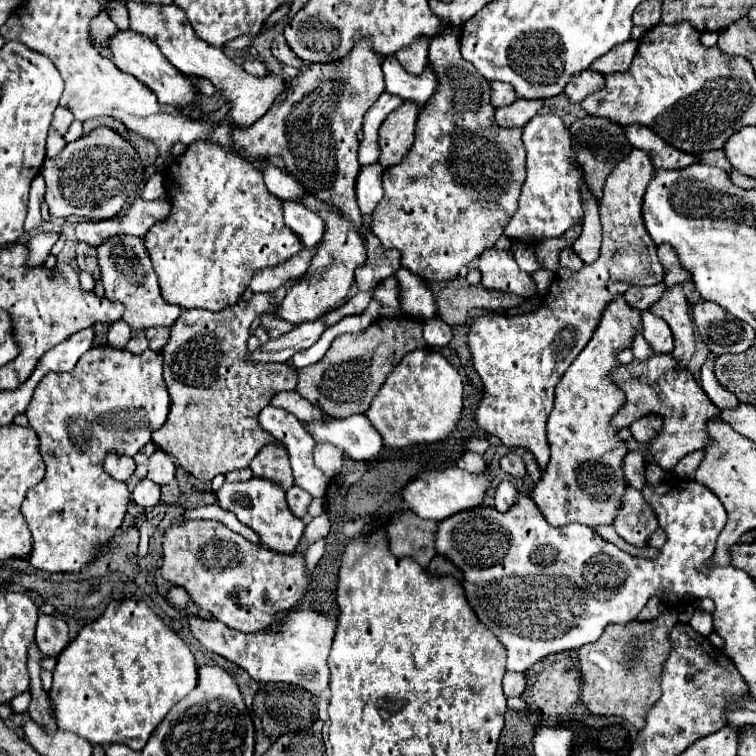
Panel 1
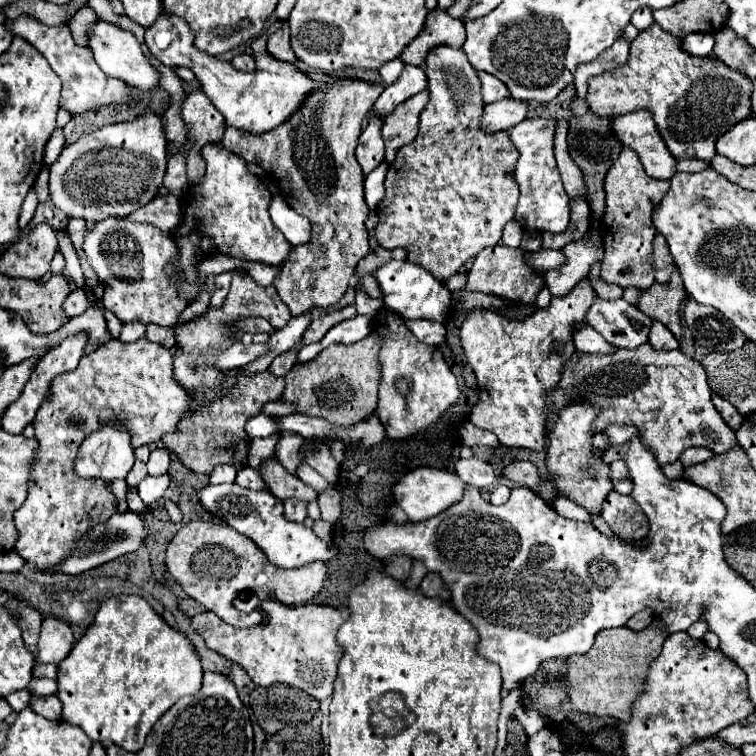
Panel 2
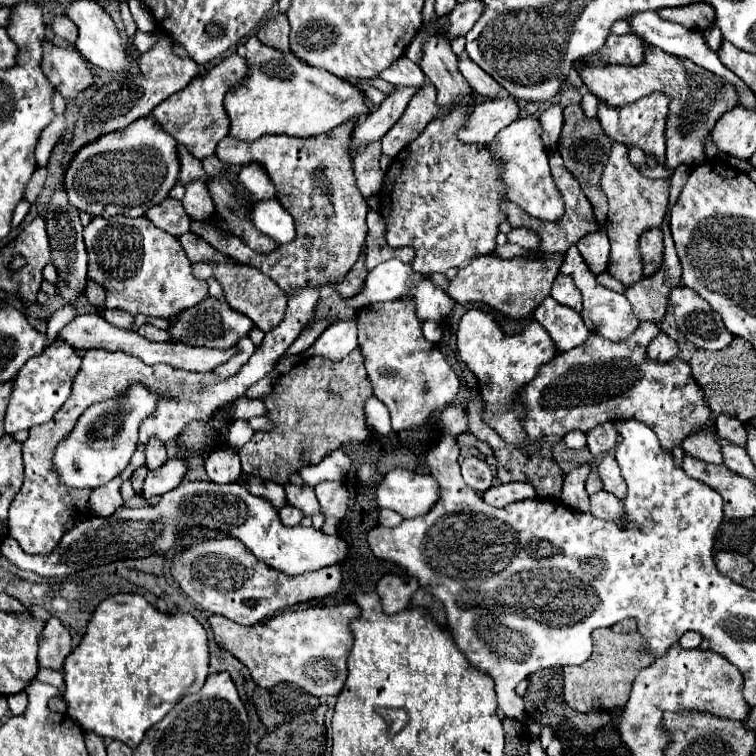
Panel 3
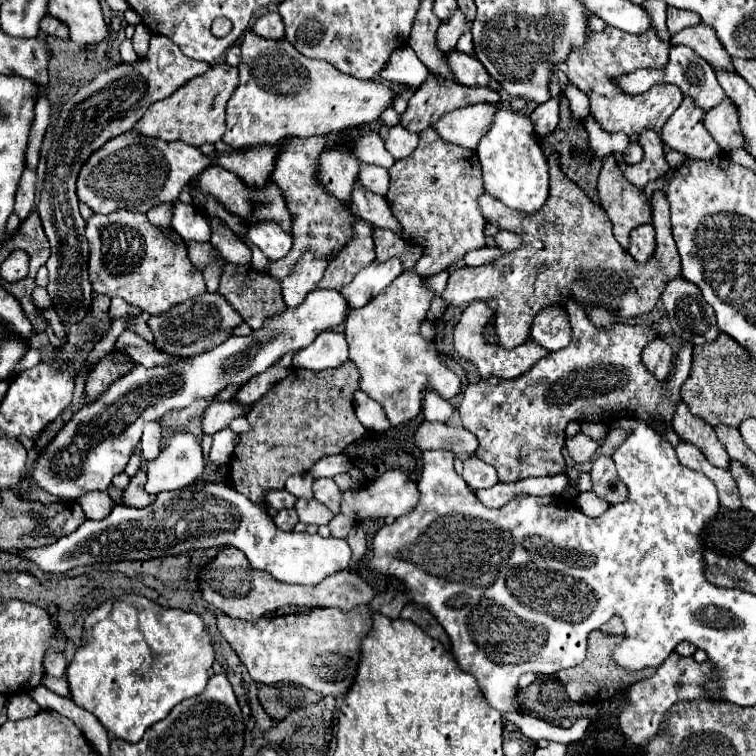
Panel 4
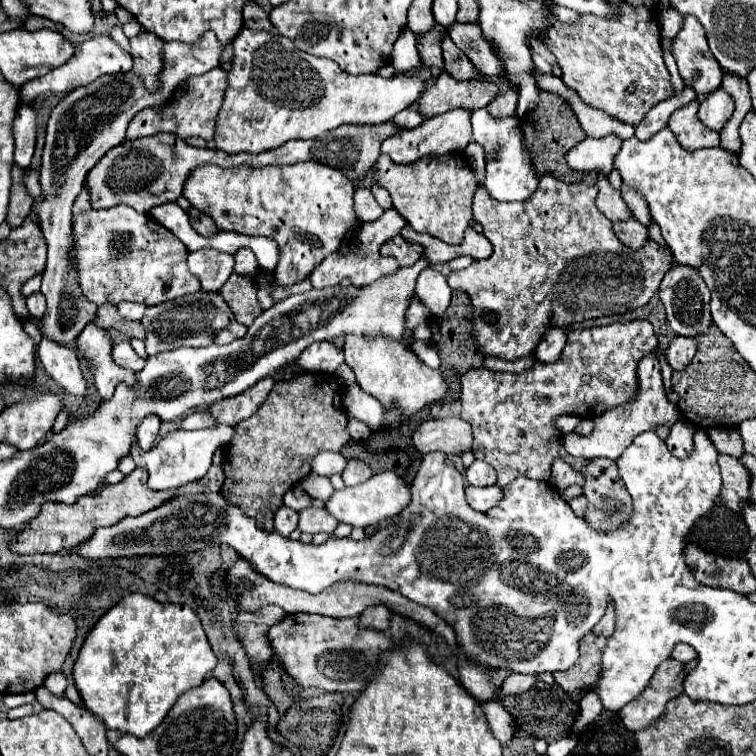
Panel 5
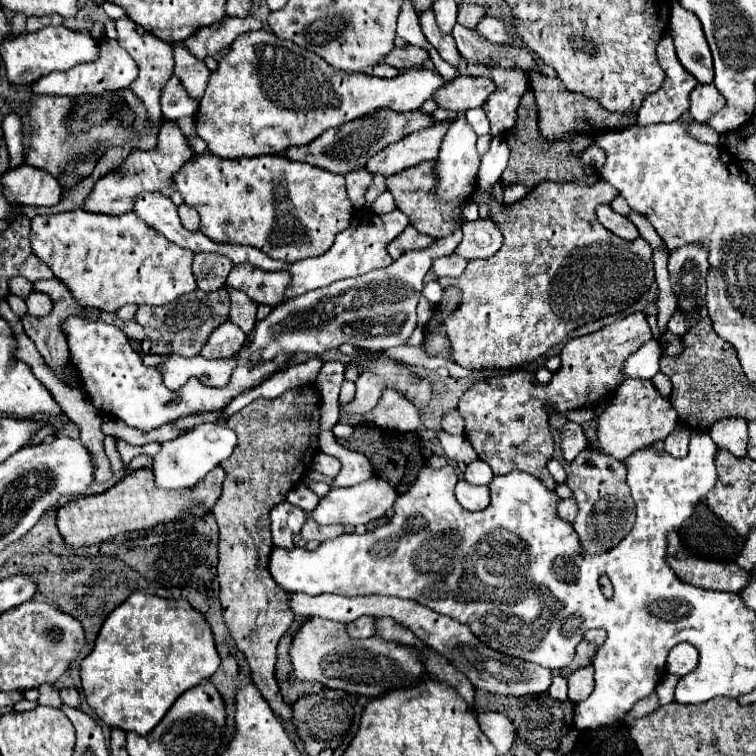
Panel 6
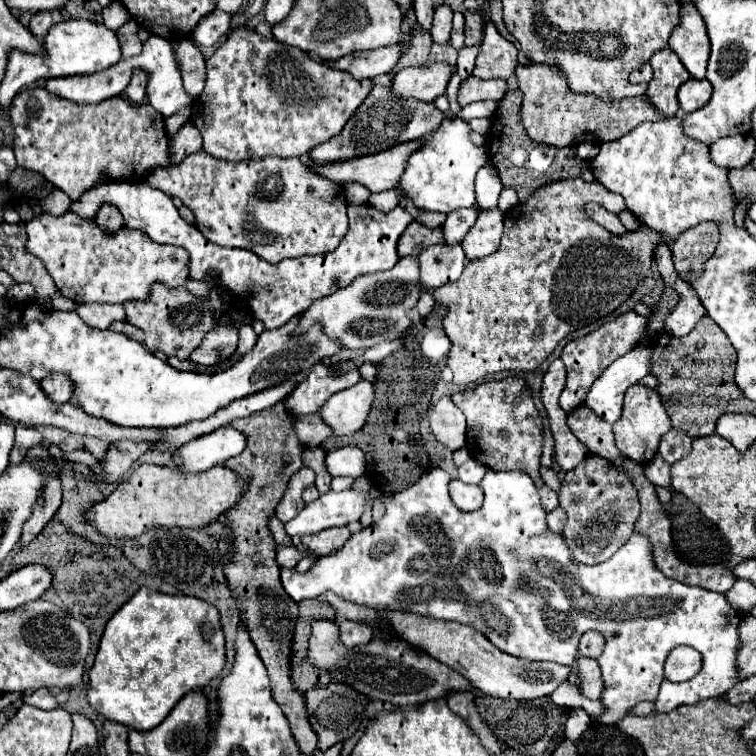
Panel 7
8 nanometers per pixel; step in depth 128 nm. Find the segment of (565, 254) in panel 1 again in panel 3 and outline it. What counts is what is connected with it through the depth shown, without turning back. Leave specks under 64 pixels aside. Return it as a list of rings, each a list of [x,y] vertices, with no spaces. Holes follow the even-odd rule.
[[[592,232],[584,238],[578,240],[578,250],[584,256],[584,262],[588,264],[592,274],[600,274],[608,266],[608,254],[610,254],[610,244],[606,232]],[[558,274],[554,284],[552,284],[550,296],[556,302],[560,302],[564,306],[570,306],[576,312],[582,312],[582,294],[580,294],[580,290],[576,288],[576,284],[574,284],[574,280],[570,276]]]

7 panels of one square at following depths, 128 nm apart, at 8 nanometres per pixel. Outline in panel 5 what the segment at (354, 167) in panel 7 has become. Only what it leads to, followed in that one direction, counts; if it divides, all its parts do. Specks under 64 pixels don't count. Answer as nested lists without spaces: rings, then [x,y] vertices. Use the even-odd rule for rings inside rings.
[[[456,108],[446,114],[438,114],[434,118],[428,118],[416,128],[402,128],[400,132],[396,132],[396,136],[392,136],[392,138],[388,136],[388,140],[384,140],[382,154],[388,154],[392,158],[392,162],[396,162],[396,164],[410,164],[426,154],[440,154],[442,156],[442,154],[464,150],[472,142],[470,116],[472,116],[472,110]],[[356,188],[354,210],[356,210],[358,220],[362,220],[362,222],[374,222],[384,214],[384,210],[376,204],[370,190],[364,190],[364,188]]]

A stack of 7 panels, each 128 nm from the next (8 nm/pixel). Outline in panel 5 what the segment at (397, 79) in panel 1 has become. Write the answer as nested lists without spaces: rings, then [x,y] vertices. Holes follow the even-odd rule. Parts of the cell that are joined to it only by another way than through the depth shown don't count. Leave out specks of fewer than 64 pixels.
[[[404,30],[402,36],[396,40],[392,56],[390,56],[390,66],[396,70],[396,74],[420,68],[420,54],[416,50],[416,36],[412,36],[410,30]]]

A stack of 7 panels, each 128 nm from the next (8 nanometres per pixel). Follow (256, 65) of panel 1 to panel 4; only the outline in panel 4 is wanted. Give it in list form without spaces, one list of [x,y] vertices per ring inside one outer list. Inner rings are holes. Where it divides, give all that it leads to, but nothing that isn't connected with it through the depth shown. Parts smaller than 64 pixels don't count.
[[[226,62],[214,64],[208,72],[192,78],[188,84],[178,88],[172,96],[152,104],[146,110],[144,118],[134,126],[134,130],[138,130],[144,136],[162,138],[166,142],[182,140],[196,148],[200,148],[202,144],[214,144],[222,140],[226,132],[226,102],[236,90],[238,78],[240,76],[236,66],[230,66]]]

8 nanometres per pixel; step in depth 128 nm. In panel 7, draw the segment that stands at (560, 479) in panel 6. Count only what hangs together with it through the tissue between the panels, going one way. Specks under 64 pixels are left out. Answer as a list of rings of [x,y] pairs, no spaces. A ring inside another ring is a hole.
[[[544,430],[544,438],[546,438],[546,444],[544,444],[544,450],[542,450],[542,466],[544,468],[552,468],[554,462],[552,462],[552,434],[548,430]]]

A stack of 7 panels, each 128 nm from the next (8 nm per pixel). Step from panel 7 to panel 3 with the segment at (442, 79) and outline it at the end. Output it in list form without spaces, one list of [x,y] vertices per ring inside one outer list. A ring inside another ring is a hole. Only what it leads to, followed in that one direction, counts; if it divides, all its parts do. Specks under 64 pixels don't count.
[[[252,35],[245,43],[246,59],[252,61],[252,73],[224,96],[224,108],[230,118],[230,134],[252,142],[264,134],[316,136],[330,132],[338,124],[368,114],[364,94],[350,82],[300,62],[294,54],[284,54],[266,46]],[[272,60],[272,70],[262,66]]]

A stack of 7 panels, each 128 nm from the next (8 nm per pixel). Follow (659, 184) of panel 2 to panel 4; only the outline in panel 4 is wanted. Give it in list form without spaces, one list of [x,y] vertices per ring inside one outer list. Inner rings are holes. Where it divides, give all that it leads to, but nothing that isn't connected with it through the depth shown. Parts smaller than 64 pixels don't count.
[[[612,154],[604,156],[604,166],[602,166],[600,178],[598,178],[598,194],[600,194],[600,200],[602,200],[602,208],[606,210],[606,214],[610,216],[610,220],[614,224],[614,238],[618,240],[618,244],[624,250],[628,250],[630,232],[640,224],[650,224],[652,222],[650,200],[646,198],[642,188],[636,188],[636,186],[628,184],[624,172],[618,166],[618,160]]]

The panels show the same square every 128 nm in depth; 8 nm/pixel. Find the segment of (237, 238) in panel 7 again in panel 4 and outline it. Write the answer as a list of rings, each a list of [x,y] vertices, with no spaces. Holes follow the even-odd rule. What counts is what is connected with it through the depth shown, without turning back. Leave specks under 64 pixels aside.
[[[326,148],[320,156],[320,182],[340,202],[350,204],[352,186],[360,168],[360,160],[344,148]],[[208,166],[200,174],[198,188],[212,194],[212,196],[216,196],[226,206],[226,210],[230,210],[230,212],[238,214],[240,218],[244,218],[246,224],[254,224],[254,222],[260,222],[260,220],[274,220],[274,222],[282,224],[284,230],[290,230],[290,214],[286,210],[284,196],[280,196],[280,188],[274,182],[268,182],[264,188],[254,188],[252,190],[234,172],[228,172],[220,166]],[[304,254],[298,264],[294,266],[292,274],[282,280],[282,296],[288,308],[304,302],[304,296],[308,292],[316,290],[318,282],[324,276],[324,270],[328,266],[328,260],[318,260],[312,254]]]

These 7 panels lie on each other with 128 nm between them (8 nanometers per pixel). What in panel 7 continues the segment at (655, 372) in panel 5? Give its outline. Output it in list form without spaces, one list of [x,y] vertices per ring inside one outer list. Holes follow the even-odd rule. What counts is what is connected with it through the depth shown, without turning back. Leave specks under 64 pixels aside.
[[[634,384],[632,388],[628,388],[626,396],[624,396],[624,406],[622,406],[622,416],[620,420],[612,426],[614,428],[614,440],[616,440],[616,448],[630,460],[638,462],[638,464],[648,464],[652,460],[652,456],[658,452],[658,444],[660,438],[672,430],[672,422],[670,416],[666,414],[662,400],[658,398],[658,392],[640,384]]]

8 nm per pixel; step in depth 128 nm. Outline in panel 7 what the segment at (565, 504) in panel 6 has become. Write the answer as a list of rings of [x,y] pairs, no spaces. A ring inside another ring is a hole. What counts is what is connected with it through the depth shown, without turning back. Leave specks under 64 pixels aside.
[[[554,508],[550,514],[548,514],[548,526],[550,526],[550,530],[554,530],[554,532],[562,532],[564,530],[564,520],[568,520],[568,516],[564,516],[564,508]]]

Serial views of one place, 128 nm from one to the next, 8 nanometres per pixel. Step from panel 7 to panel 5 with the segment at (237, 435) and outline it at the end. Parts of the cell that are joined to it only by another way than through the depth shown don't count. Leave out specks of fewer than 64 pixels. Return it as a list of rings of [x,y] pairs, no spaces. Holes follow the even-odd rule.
[[[218,426],[216,430],[174,430],[166,434],[152,450],[146,452],[146,464],[148,464],[148,488],[152,490],[172,490],[180,488],[188,482],[200,480],[208,468],[212,466],[212,454],[218,446],[228,444],[234,436],[234,426]]]

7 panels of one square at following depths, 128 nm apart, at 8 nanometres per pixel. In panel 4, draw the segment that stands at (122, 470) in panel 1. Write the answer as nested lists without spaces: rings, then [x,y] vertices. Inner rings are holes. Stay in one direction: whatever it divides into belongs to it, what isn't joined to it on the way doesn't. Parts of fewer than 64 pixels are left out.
[[[314,290],[298,308],[286,308],[282,314],[266,320],[264,326],[250,336],[230,336],[214,350],[184,358],[170,366],[136,366],[130,374],[116,380],[98,400],[78,410],[54,436],[52,444],[48,444],[36,460],[30,460],[28,474],[36,478],[42,490],[64,500],[76,500],[90,490],[106,490],[112,478],[124,472],[146,422],[160,420],[168,410],[186,408],[196,398],[216,396],[230,384],[246,384],[284,354],[298,352],[312,344],[322,330],[338,326],[346,320],[346,312],[348,304],[338,290]]]

